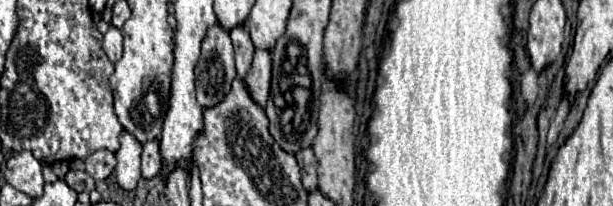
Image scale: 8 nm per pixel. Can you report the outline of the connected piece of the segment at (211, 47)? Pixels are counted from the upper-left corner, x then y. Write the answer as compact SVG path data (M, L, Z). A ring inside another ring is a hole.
M213 25L201 45L201 59L195 69L197 101L205 109L215 107L227 97L233 79L235 61L229 33L219 25Z

